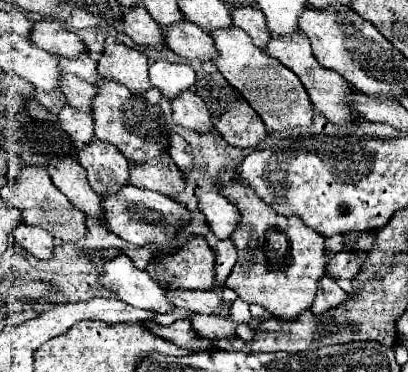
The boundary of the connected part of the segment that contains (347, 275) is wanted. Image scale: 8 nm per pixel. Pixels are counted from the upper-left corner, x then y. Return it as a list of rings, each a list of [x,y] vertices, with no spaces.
[[[339,251],[325,263],[325,275],[335,281],[351,281],[357,273],[361,273],[365,261],[367,253],[363,251]]]

